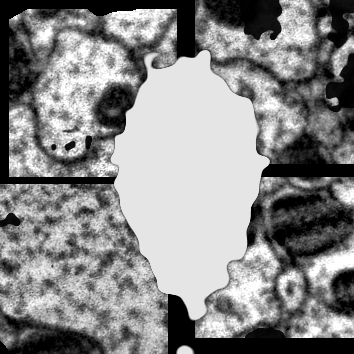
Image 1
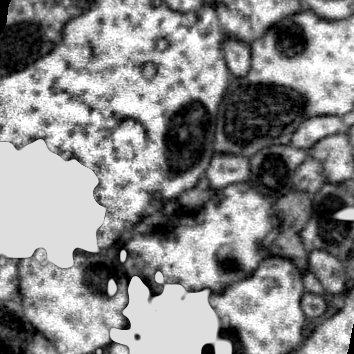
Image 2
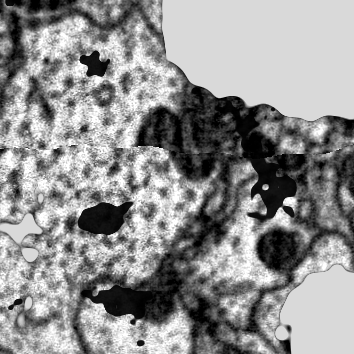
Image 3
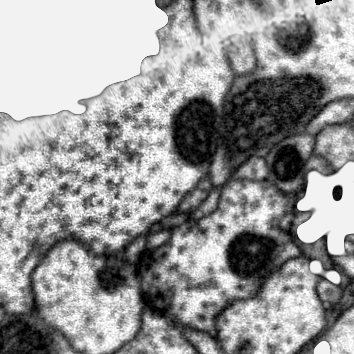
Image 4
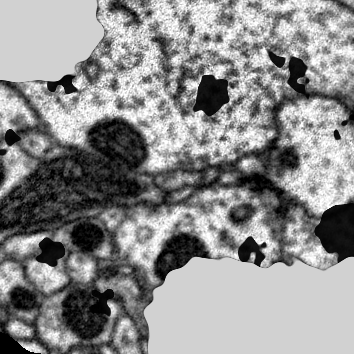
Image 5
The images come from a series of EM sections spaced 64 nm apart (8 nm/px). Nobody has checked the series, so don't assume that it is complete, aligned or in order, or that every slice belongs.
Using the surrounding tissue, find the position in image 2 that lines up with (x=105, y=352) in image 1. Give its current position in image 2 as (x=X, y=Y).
(x=68, y=35)

